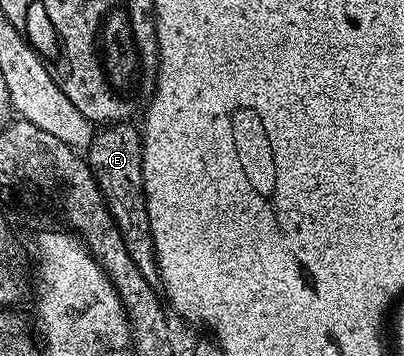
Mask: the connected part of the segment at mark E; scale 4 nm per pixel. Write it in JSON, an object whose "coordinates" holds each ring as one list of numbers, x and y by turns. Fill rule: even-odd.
{"coordinates":[[127,120,111,122,99,130,102,131,98,135,93,135,94,143,90,146,90,154,88,153,90,171,100,192,106,198,106,207,108,212,112,212,112,220,116,220,116,228,120,228,120,237,124,240,124,248,128,248,128,256,132,256,136,268,140,268,144,280,157,283,158,265,148,224,142,171,142,136,139,127,133,121]]}

